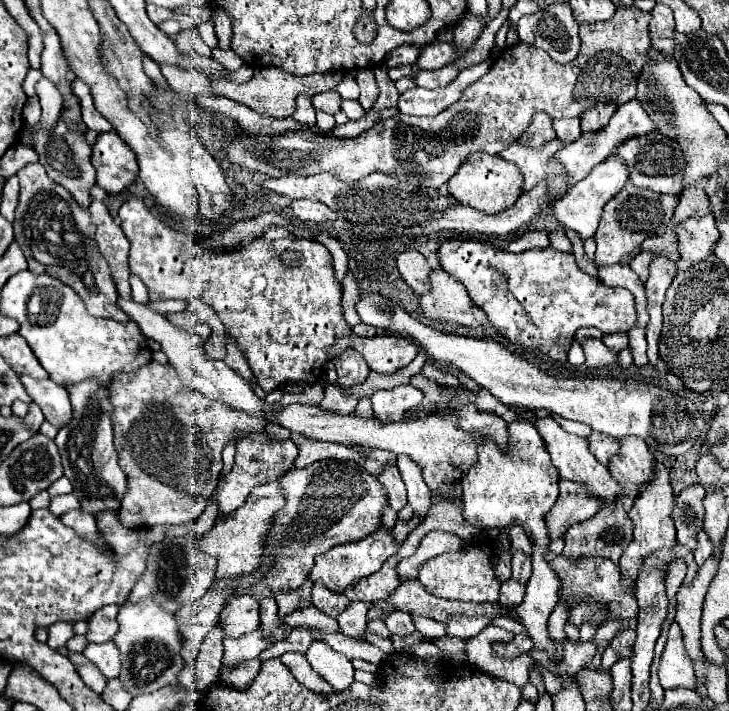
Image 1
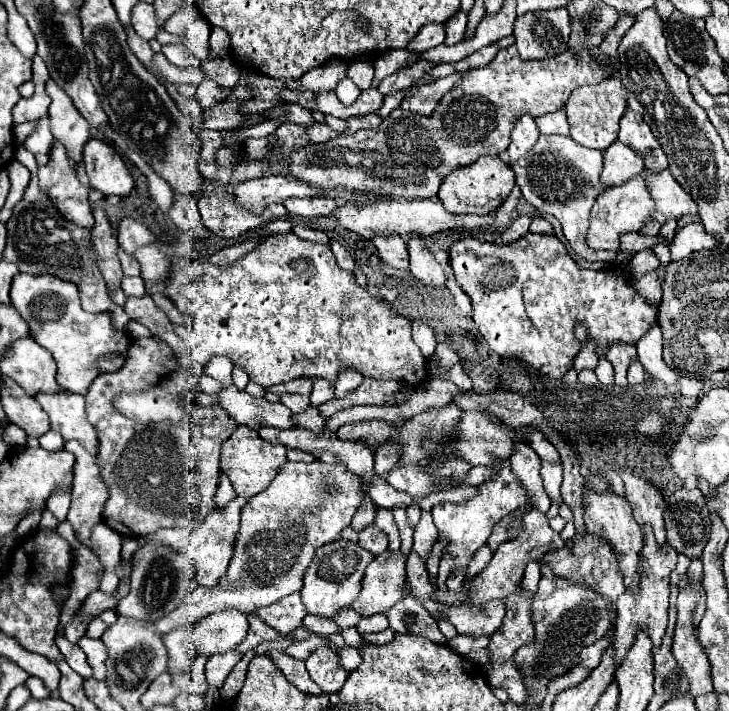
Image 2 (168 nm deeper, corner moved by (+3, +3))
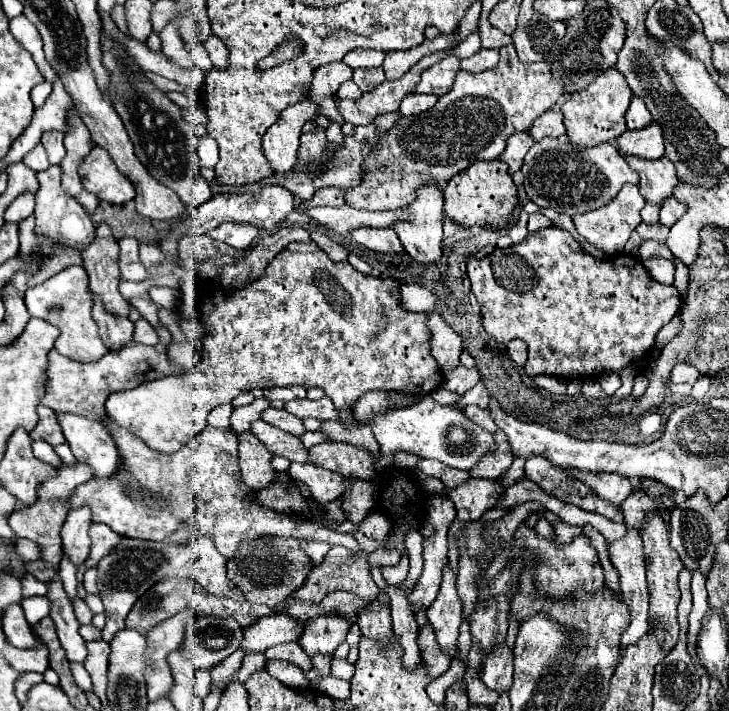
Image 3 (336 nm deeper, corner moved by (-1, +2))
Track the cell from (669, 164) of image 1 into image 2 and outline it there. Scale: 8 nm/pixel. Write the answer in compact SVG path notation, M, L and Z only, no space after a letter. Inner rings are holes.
M630 109L624 113L620 121L618 141L634 149L644 159L644 177L652 177L668 169L666 153L658 145L656 137L652 135L640 113L634 113Z

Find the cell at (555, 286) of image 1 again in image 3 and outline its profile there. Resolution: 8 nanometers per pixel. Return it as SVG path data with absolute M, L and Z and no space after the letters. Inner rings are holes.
M550 226L550 228L542 228L538 232L528 234L520 244L514 244L506 250L496 248L490 256L482 258L482 260L468 260L468 278L472 282L472 292L478 298L478 304L482 308L482 318L484 318L484 328L486 332L500 342L502 346L514 338L522 338L528 348L530 348L530 358L524 366L524 372L534 378L538 374L548 374L548 376L558 376L564 380L586 380L586 378L598 378L606 372L620 372L622 368L630 366L640 366L642 362L648 362L648 354L654 348L654 338L658 334L658 330L670 322L670 318L676 314L680 302L678 302L678 290L674 290L674 286L666 286L656 282L654 278L650 278L650 274L646 272L646 268L642 266L642 262L638 258L632 258L628 254L620 254L620 258L610 258L610 260L598 260L594 256L590 256L588 252L582 250L582 246L574 240L574 236L562 228Z

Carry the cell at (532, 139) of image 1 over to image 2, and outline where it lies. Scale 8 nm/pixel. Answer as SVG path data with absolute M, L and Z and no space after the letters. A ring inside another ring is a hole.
M532 115L520 117L518 123L512 129L512 143L508 147L510 161L520 159L520 155L524 155L536 143L538 135L540 135L540 131L538 131L538 125L536 125L534 117Z

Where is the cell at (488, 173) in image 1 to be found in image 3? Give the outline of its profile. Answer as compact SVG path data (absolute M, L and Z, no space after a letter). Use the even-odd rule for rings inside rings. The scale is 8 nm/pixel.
M502 160L474 162L444 186L444 212L452 222L462 226L488 226L492 230L502 230L512 222L516 204L516 186Z

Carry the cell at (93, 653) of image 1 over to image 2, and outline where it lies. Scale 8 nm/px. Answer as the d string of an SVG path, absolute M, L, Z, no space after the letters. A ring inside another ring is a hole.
M82 637L78 641L80 649L84 649L90 667L94 669L94 679L106 679L106 659L108 659L108 649L102 643L102 639L90 639Z

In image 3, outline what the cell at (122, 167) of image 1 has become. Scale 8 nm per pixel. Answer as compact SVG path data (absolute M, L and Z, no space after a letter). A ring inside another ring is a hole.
M94 146L80 166L82 186L110 204L124 204L134 198L132 182L118 172L106 150Z

